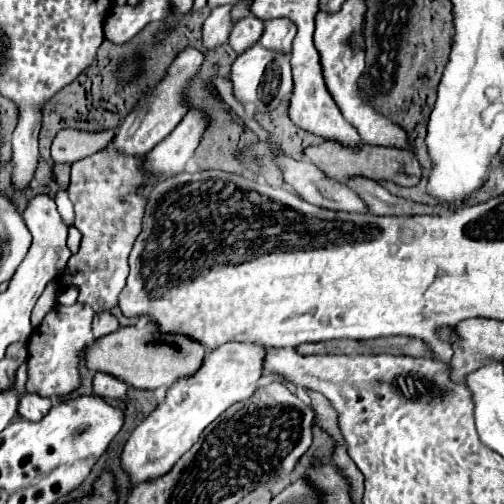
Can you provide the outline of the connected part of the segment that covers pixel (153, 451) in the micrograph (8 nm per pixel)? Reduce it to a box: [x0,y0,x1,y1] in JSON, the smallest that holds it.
[122,342,266,484]

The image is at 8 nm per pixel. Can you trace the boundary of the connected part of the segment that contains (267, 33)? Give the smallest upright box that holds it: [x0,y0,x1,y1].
[260,18,296,52]

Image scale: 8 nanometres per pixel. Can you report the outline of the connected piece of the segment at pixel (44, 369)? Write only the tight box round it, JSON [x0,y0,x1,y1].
[26,304,94,398]

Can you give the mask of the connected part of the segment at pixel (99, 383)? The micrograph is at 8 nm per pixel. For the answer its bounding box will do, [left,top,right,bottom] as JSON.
[94,374,128,402]

